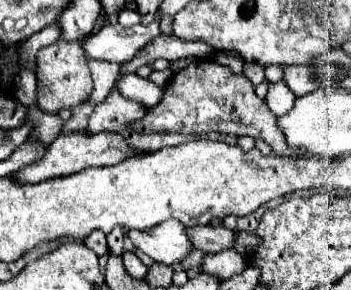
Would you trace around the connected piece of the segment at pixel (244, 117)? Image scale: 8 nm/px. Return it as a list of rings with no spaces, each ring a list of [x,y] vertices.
[[[195,61],[183,71],[179,71],[171,83],[165,87],[161,101],[151,107],[143,119],[129,123],[131,131],[149,133],[225,133],[235,137],[261,137],[271,147],[273,153],[285,155],[283,137],[275,127],[275,117],[269,115],[267,103],[255,95],[255,87],[245,75],[233,75],[227,67],[213,61]]]

